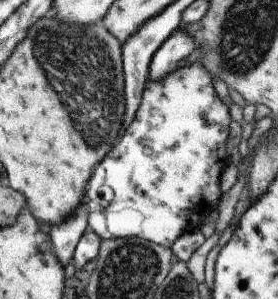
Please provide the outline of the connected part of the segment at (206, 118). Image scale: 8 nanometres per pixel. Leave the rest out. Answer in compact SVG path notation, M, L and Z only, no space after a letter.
M201 62L189 63L185 67L177 67L171 73L165 75L163 79L147 80L134 120L123 131L123 135L119 137L114 148L94 167L92 176L88 181L86 189L88 229L94 231L99 238L106 240L137 237L170 249L175 240L179 239L185 232L191 229L198 229L202 223L202 219L207 217L206 213L210 209L217 209L223 194L219 186L221 183L221 174L223 173L223 169L229 164L227 161L229 157L227 155L227 137L229 137L229 131L231 131L229 124L232 123L232 119L229 114L228 105L217 96L211 80L210 73Z

